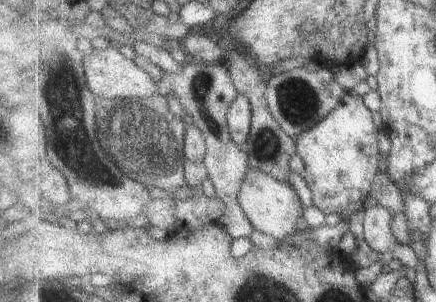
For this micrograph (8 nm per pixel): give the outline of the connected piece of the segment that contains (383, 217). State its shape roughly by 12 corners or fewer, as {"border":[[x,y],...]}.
{"border":[[381,205],[367,208],[363,238],[378,254],[390,252],[416,268],[412,245],[394,236],[394,212]]}

